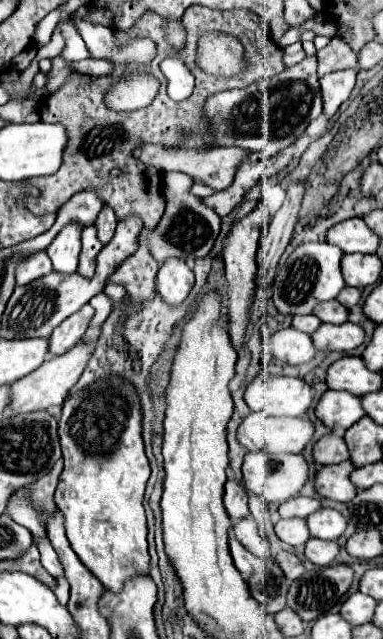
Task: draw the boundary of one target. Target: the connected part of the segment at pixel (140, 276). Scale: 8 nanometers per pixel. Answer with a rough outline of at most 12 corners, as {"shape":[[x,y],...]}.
{"shape":[[141,230],[139,250],[131,254],[109,282],[127,286],[133,304],[155,294],[159,262],[149,254]]}

